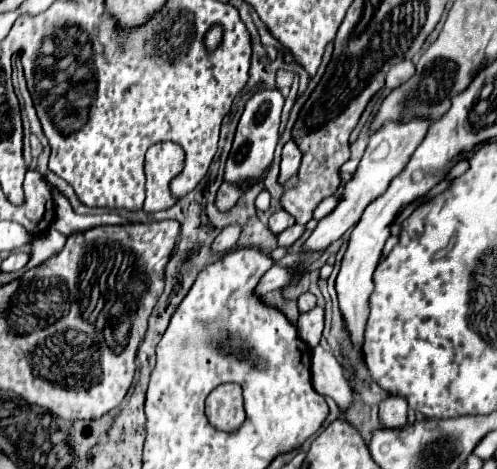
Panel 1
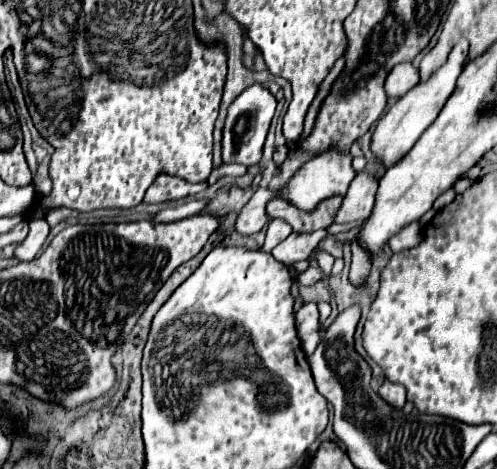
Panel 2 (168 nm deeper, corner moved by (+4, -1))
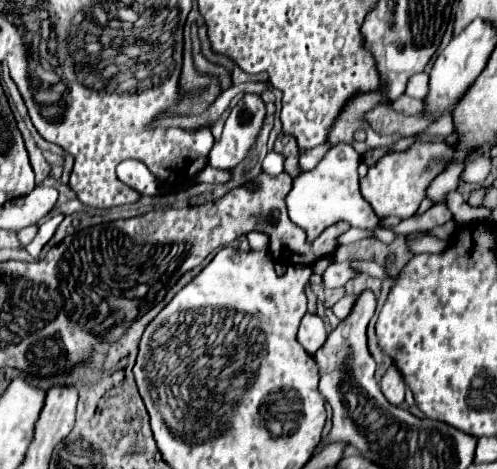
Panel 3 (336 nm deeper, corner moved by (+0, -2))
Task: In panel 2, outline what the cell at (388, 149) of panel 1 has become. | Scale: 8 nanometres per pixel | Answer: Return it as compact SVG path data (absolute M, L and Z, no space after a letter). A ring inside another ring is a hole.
M458 39L446 59L446 63L436 69L426 81L418 83L412 91L408 91L408 95L400 97L378 121L374 137L372 137L372 151L378 157L378 161L388 169L394 163L398 163L412 147L414 143L420 139L420 135L434 123L434 119L438 117L438 113L442 111L444 103L448 101L448 97L452 95L454 87L456 87L456 79L460 77L464 65L468 61L468 41L466 39Z

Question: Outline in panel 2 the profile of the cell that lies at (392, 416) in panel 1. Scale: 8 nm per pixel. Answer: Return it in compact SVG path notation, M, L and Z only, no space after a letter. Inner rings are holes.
M388 379L382 383L382 387L380 387L378 393L380 393L380 397L386 403L390 403L396 409L402 409L404 403L406 403L406 391L404 391L404 387L402 385L396 385L396 383L388 381Z

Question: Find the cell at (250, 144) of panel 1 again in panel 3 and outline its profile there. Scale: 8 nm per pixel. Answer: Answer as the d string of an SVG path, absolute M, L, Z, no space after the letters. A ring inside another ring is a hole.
M246 94L244 102L238 102L236 112L228 116L220 142L208 154L208 164L214 168L234 168L246 158L262 130L266 104L260 94Z

